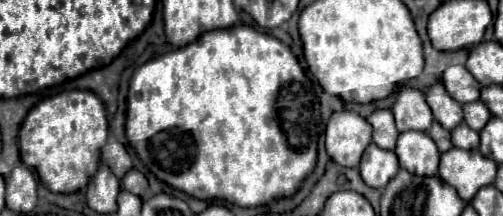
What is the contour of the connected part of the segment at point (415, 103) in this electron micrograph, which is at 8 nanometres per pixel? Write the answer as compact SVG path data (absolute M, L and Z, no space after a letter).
M410 87L400 89L392 113L396 119L396 129L400 133L410 129L426 133L428 127L432 125L432 111L426 105L424 93L418 89L410 89Z

